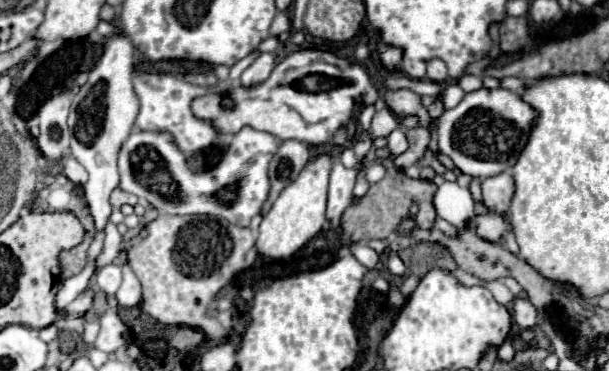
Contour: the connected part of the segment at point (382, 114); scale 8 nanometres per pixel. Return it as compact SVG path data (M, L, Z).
M383 107L381 111L377 111L373 115L371 121L371 135L373 137L387 137L391 131L395 131L399 127L397 117L393 115L393 111L389 111L389 107Z

